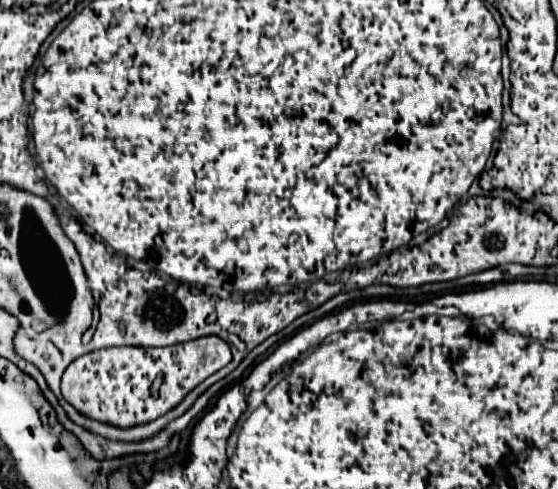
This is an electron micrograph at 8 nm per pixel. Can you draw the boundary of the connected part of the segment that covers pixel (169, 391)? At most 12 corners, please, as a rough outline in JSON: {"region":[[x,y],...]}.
{"region":[[203,336],[103,348],[67,366],[61,392],[129,428],[163,416],[229,362]]}

